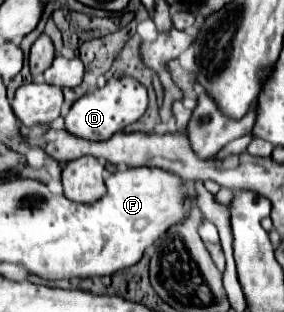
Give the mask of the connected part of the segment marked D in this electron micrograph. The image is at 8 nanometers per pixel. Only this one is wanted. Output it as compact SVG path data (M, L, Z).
M111 78L103 88L97 88L93 94L79 98L69 114L65 116L65 130L83 140L109 140L113 134L123 132L125 126L139 120L147 110L147 90L133 78Z

